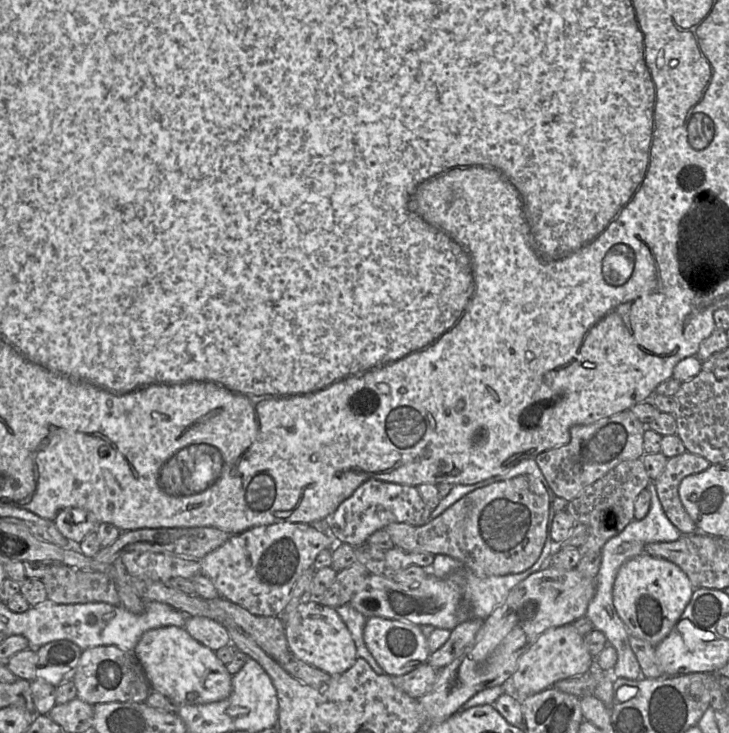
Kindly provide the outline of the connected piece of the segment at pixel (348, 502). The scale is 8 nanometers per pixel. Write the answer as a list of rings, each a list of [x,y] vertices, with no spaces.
[[[371,479],[362,483],[324,519],[328,522],[337,543],[357,547],[365,543],[372,533],[384,529],[390,523],[422,526],[430,520],[431,512],[416,487]]]

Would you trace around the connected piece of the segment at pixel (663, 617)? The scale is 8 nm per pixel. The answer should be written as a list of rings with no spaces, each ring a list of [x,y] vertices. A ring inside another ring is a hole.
[[[642,553],[620,567],[613,585],[613,605],[629,636],[633,635],[655,647],[669,635],[694,590],[688,576],[676,564]]]

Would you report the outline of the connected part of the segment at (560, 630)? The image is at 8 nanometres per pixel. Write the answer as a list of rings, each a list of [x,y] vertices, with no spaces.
[[[572,624],[554,627],[542,633],[535,643],[524,652],[517,662],[513,675],[507,679],[507,693],[513,693],[519,700],[539,693],[555,682],[587,672],[595,664],[595,658],[587,650],[583,636]]]

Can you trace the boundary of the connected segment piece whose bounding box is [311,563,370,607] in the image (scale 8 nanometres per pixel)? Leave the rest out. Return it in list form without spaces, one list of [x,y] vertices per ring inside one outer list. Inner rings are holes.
[[[354,563],[338,571],[330,588],[323,595],[311,600],[329,607],[348,604],[353,595],[363,587],[363,582],[369,575],[363,565]]]

